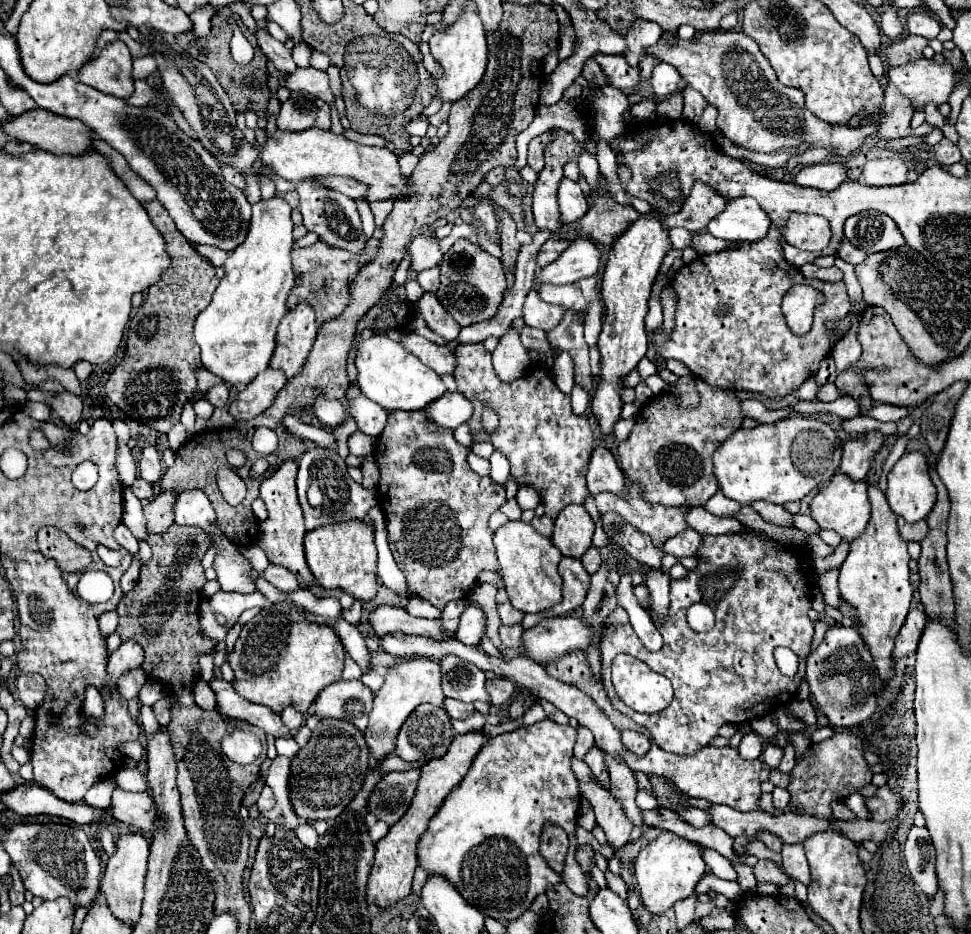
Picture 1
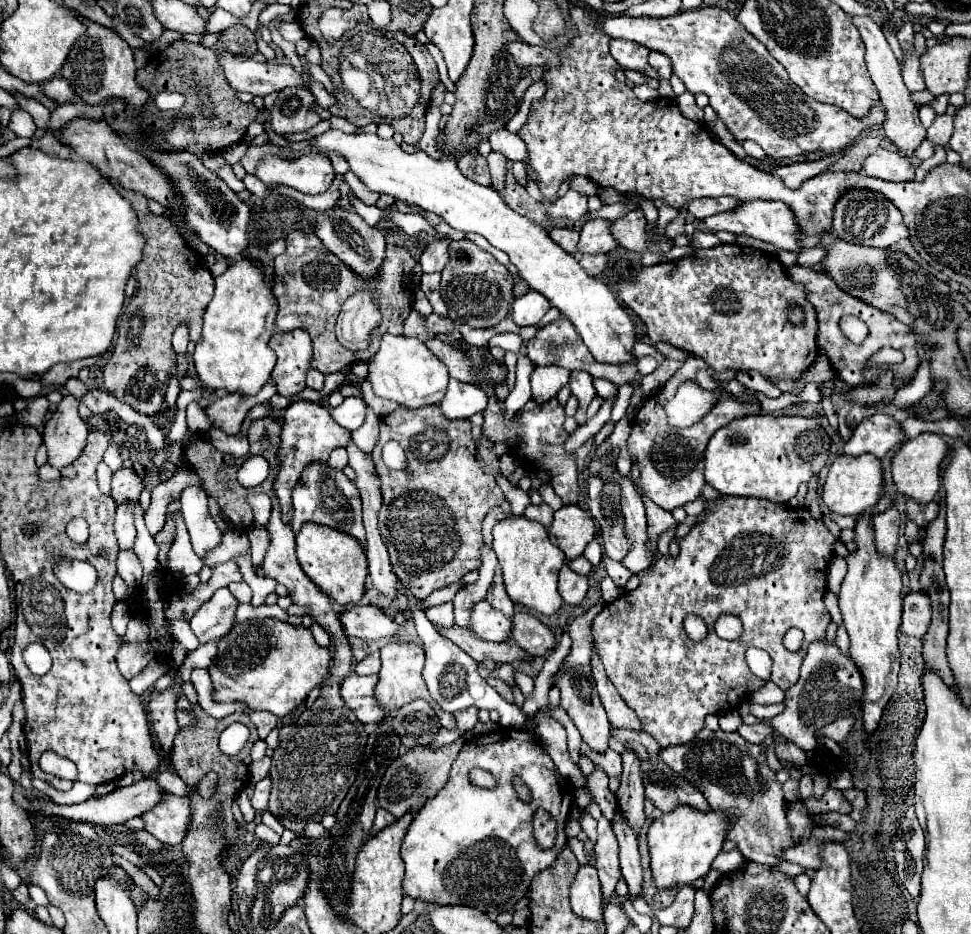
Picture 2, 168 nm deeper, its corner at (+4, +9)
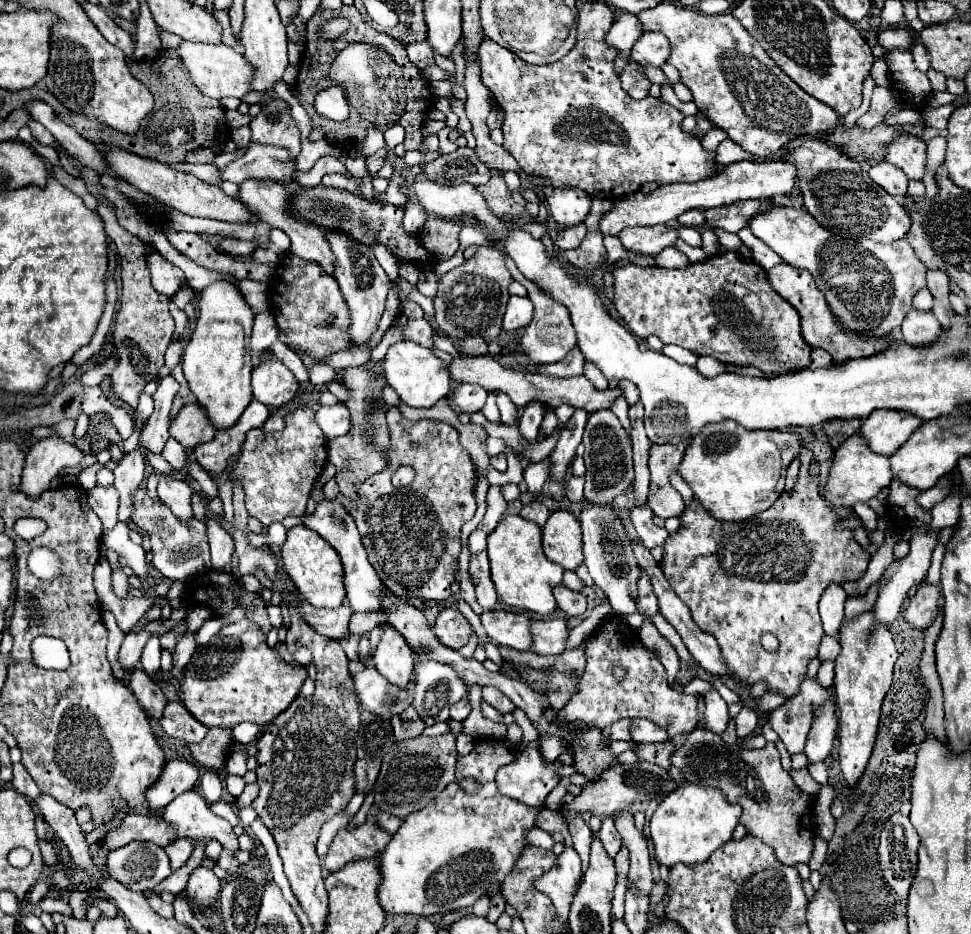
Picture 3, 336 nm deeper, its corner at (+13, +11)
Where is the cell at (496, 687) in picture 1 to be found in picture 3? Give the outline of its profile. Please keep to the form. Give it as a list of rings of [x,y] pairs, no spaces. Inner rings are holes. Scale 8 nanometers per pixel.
[[[483,687],[483,699],[501,713],[511,713],[515,709],[515,705],[503,693],[499,693],[499,689],[495,689],[495,687]]]

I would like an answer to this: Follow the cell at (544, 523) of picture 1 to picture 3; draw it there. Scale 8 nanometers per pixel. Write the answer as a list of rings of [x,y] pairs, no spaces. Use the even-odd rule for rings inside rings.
[[[531,501],[529,505],[523,505],[523,509],[521,509],[519,515],[521,515],[523,519],[533,521],[533,523],[537,523],[539,527],[543,527],[545,521],[547,521],[547,517],[549,517],[549,509],[547,509],[541,501]]]

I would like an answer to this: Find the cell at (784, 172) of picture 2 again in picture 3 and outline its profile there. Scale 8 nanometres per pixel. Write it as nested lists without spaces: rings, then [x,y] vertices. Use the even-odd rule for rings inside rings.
[[[739,161],[723,167],[715,177],[707,181],[697,181],[691,185],[667,183],[657,187],[653,193],[629,193],[619,201],[613,201],[613,209],[607,211],[599,221],[599,231],[603,235],[617,235],[629,225],[657,225],[677,219],[689,209],[711,209],[719,205],[729,205],[743,199],[771,199],[775,195],[789,195],[795,187],[797,167],[787,161]]]

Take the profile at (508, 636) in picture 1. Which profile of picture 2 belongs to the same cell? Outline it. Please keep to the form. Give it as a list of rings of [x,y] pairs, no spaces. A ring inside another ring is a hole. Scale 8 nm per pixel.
[[[522,611],[514,615],[512,641],[524,651],[528,651],[530,655],[540,657],[540,655],[546,655],[546,651],[556,645],[556,635],[534,615]]]

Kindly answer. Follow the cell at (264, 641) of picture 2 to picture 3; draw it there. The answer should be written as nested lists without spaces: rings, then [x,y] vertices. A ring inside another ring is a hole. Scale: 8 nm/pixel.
[[[243,619],[223,627],[207,645],[195,649],[195,657],[185,667],[179,697],[207,727],[235,727],[241,721],[267,725],[291,705],[305,679],[305,665],[283,661],[277,649],[267,645],[267,635],[251,619]]]

